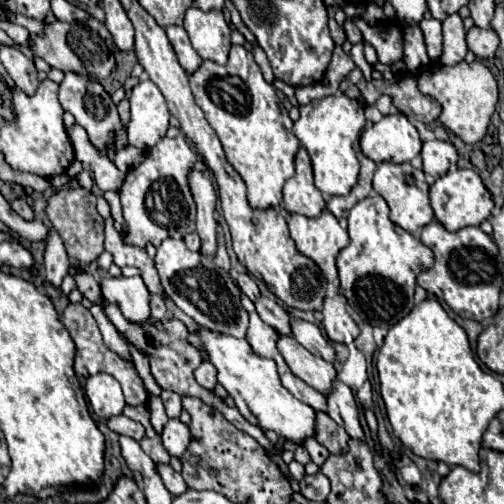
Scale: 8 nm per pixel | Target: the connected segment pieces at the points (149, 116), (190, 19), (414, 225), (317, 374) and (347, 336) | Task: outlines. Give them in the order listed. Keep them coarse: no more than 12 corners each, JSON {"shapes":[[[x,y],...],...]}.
{"shapes":[[[152,80],[130,96],[128,144],[148,150],[168,130],[168,106]],[[188,8],[184,28],[194,50],[228,62],[230,28],[220,10]],[[380,162],[374,190],[414,234],[434,220],[424,172]],[[280,336],[286,364],[324,396],[338,376],[334,364]],[[342,296],[326,298],[324,330],[333,343],[350,344],[360,334]]]}

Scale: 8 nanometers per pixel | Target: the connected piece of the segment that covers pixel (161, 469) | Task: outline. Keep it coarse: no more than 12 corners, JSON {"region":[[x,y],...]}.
{"region":[[160,464],[160,474],[166,490],[172,496],[180,496],[188,486],[182,474],[170,466]]}

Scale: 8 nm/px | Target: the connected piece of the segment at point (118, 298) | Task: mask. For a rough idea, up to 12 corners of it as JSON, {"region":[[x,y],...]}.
{"region":[[140,276],[104,278],[102,294],[126,320],[150,320],[150,292]]}

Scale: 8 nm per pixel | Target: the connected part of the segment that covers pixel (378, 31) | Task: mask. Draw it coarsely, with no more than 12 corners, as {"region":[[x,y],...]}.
{"region":[[354,16],[352,24],[370,42],[382,64],[402,60],[402,30],[370,26]]}

